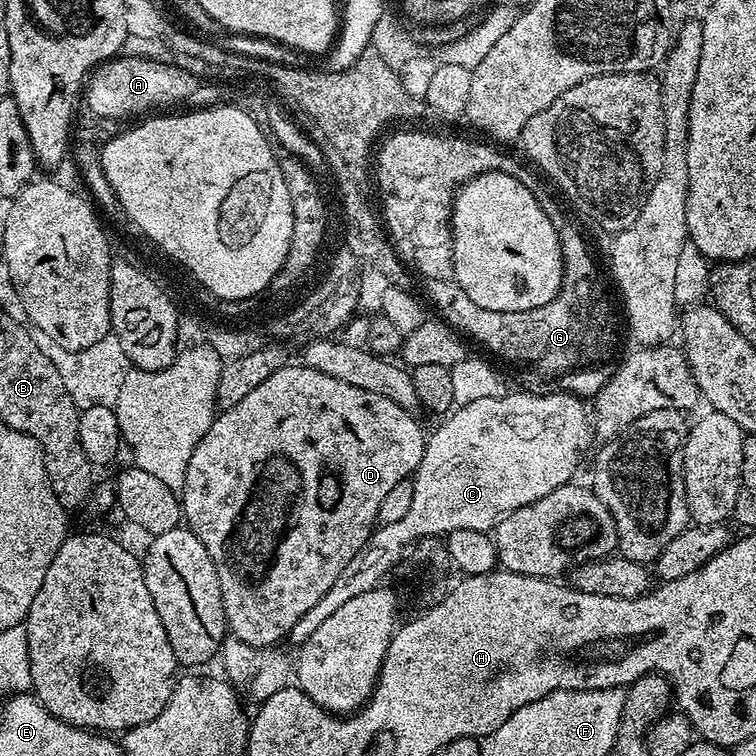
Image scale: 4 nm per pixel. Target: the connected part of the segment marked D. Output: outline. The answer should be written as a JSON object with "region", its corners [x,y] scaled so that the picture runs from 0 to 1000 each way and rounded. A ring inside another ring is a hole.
{"region":[[[401,484],[370,487],[362,495],[357,495],[357,500],[347,505],[347,511],[331,516],[331,521],[320,526],[320,532],[315,532],[307,540],[295,541],[284,552],[251,604],[243,646],[237,657],[246,697],[263,712],[267,722],[272,722],[286,750],[294,780],[296,817],[308,843],[320,845],[339,857],[369,853],[369,847],[374,848],[380,843],[384,828],[389,828],[389,823],[394,823],[394,817],[399,817],[399,812],[405,812],[410,802],[415,802],[429,790],[431,780],[442,775],[442,765],[447,765],[447,759],[458,754],[458,746],[480,730],[483,720],[499,697],[503,671],[505,664],[511,664],[511,653],[516,653],[521,643],[541,634],[558,611],[563,571],[556,567],[550,553],[546,546],[538,545],[505,521],[463,511],[463,505],[452,505],[437,495],[426,495],[421,489],[410,489]]]}

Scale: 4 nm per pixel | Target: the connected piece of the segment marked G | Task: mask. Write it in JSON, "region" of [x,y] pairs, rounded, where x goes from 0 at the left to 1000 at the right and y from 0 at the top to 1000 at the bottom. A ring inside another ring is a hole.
{"region":[[[792,353],[784,360],[772,360],[772,365],[762,365],[762,360],[757,360],[757,365],[746,365],[741,388],[722,405],[689,413],[643,410],[598,370],[570,372],[565,377],[565,401],[577,406],[575,417],[581,422],[620,451],[631,450],[643,464],[677,481],[705,487],[714,497],[746,497],[761,487],[802,475],[804,464],[815,455],[815,439],[810,433],[815,429],[817,407],[810,403],[795,368]]]}

